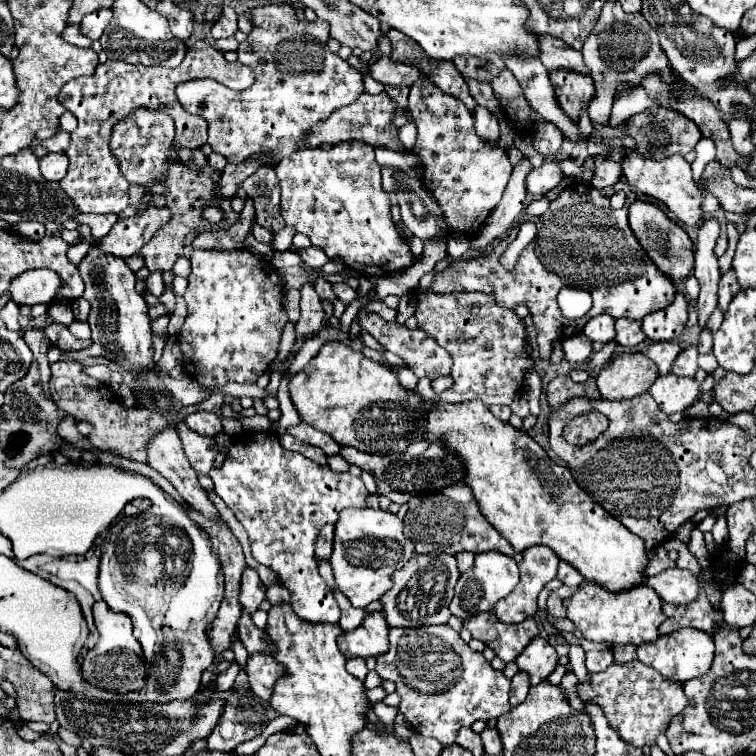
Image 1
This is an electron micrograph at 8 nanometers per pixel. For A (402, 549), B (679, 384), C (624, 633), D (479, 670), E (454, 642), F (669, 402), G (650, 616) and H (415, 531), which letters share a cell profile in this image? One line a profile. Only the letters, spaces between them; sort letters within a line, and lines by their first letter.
A
B F
C G
D E
H

